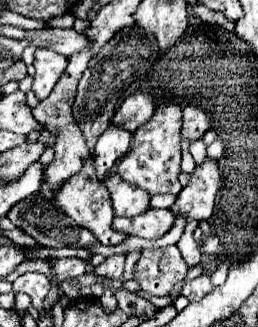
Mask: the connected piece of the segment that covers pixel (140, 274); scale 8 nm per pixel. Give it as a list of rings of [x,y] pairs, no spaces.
[[[169,245],[155,251],[143,251],[141,259],[135,265],[133,281],[139,283],[139,289],[163,297],[169,295],[171,289],[181,283],[187,275],[187,263],[183,261],[177,245]]]

